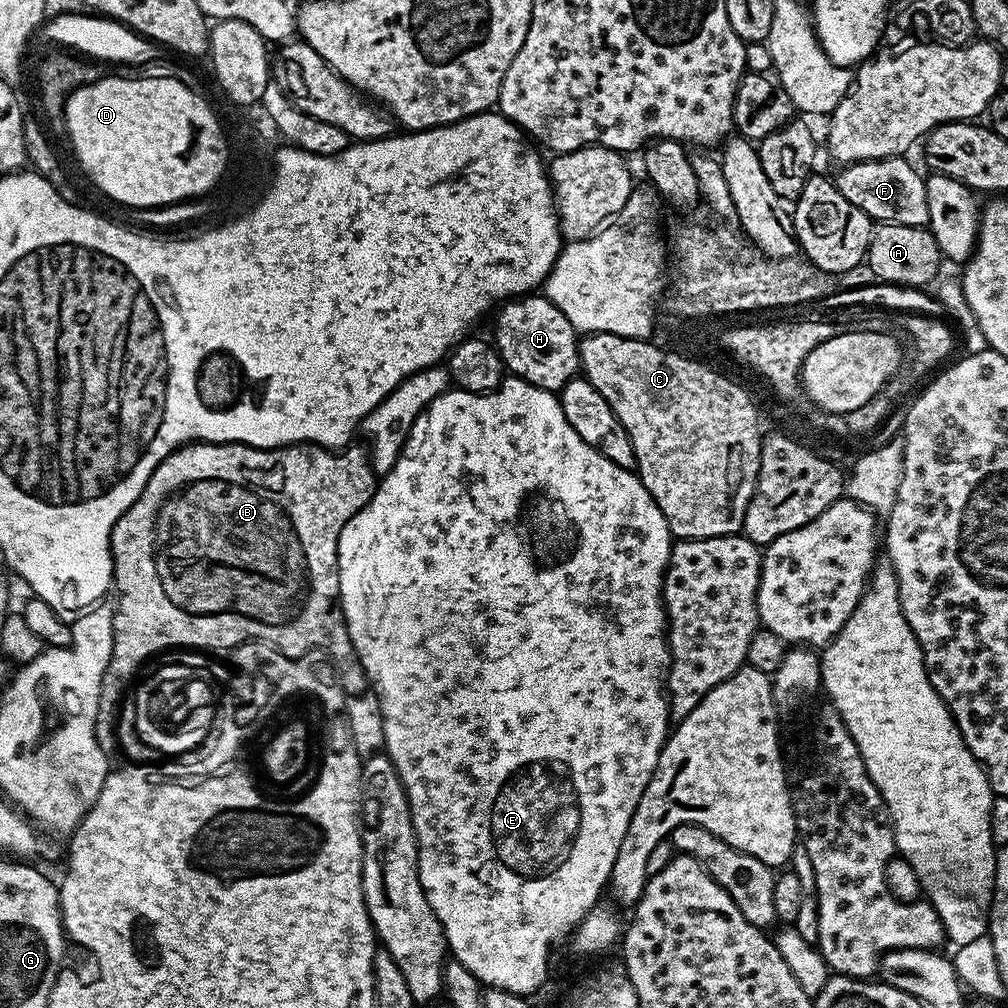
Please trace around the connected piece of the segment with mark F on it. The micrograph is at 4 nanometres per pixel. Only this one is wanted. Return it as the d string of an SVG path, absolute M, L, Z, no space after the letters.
M887 156L881 160L863 160L857 164L846 164L834 176L836 188L846 198L854 202L874 222L905 224L925 227L928 222L926 206L925 177L916 173L914 165L904 156Z

